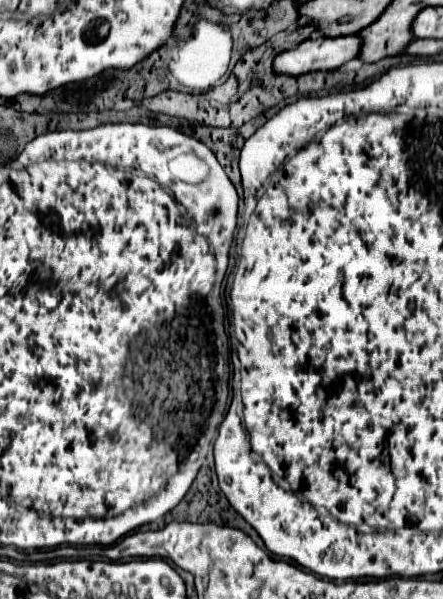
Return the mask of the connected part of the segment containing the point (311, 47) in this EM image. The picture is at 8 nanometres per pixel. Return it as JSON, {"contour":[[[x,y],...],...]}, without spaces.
{"contour":[[[346,35],[336,39],[324,39],[324,37],[308,39],[300,43],[296,49],[276,55],[272,69],[276,69],[276,73],[288,73],[290,77],[324,69],[334,71],[342,63],[354,59],[358,51],[360,51],[358,35]]]}

